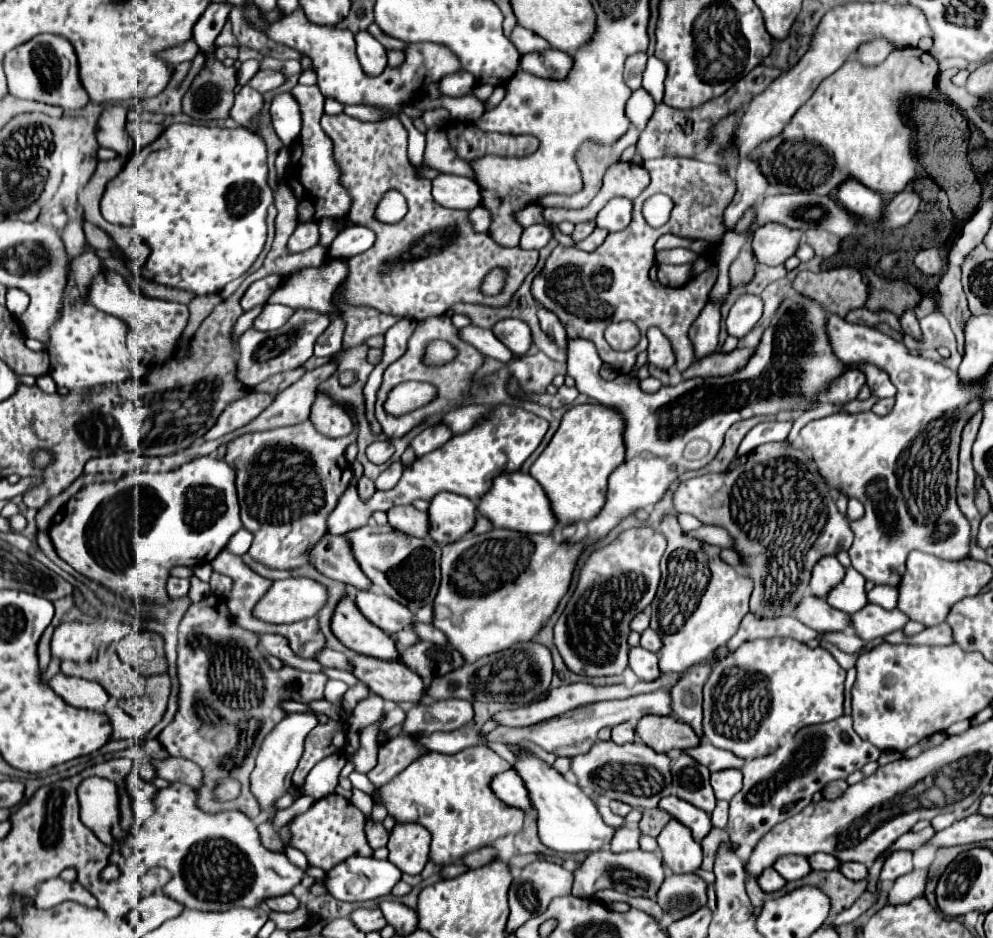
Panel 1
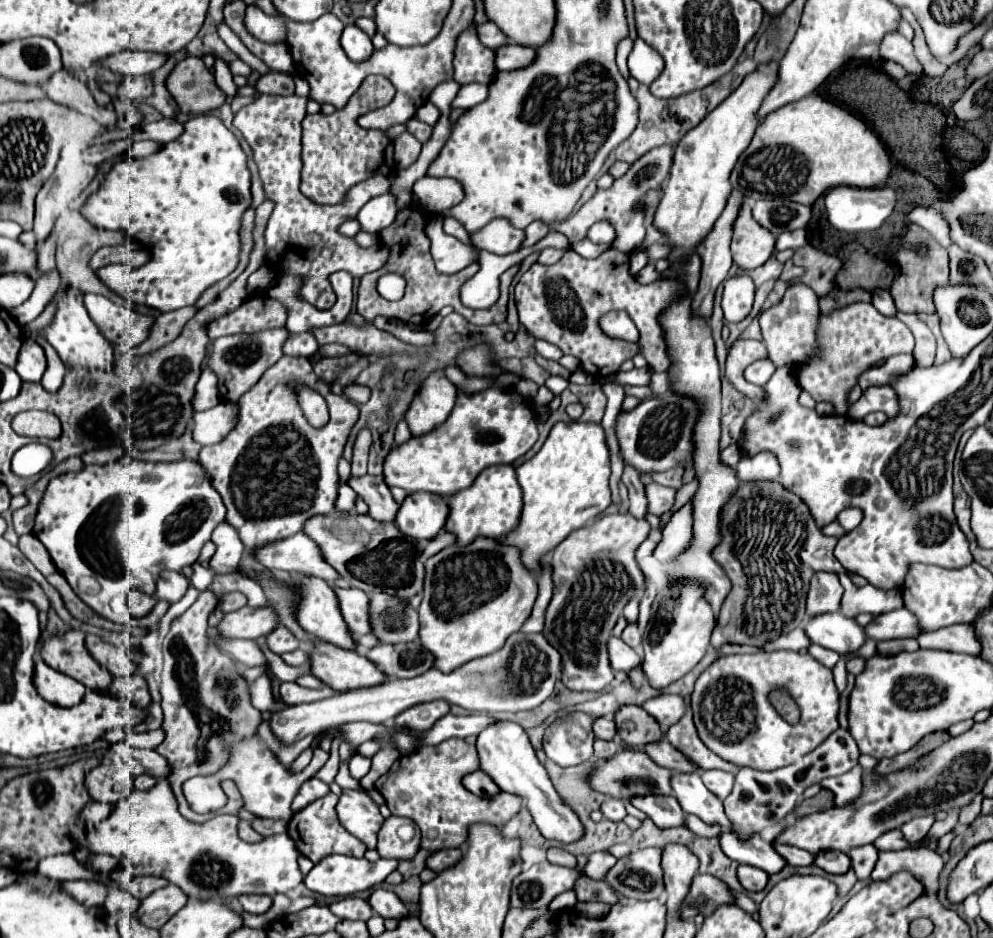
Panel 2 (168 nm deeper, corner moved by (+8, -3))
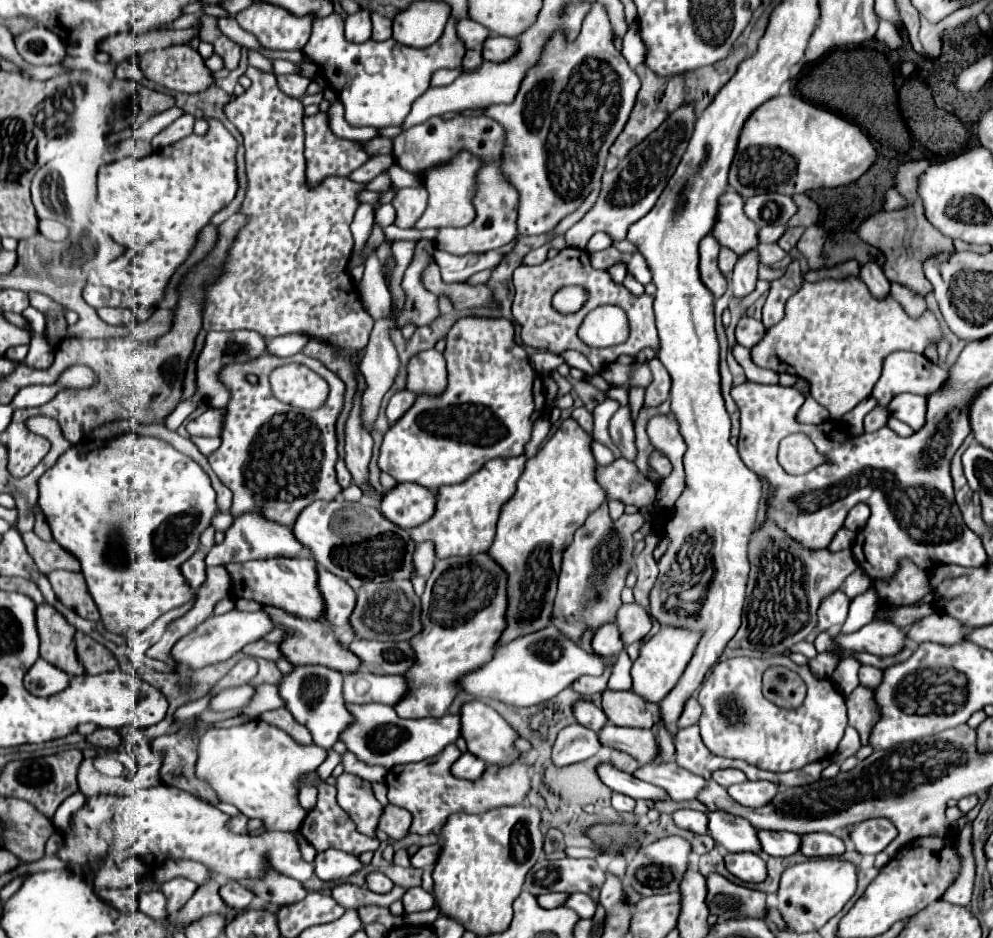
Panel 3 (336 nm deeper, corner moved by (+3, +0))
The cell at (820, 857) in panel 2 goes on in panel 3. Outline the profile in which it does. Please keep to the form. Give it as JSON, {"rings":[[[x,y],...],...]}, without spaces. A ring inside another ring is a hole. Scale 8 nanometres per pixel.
{"rings":[[[814,833],[802,837],[800,853],[806,857],[840,857],[844,853],[844,841],[838,835],[830,833]]]}

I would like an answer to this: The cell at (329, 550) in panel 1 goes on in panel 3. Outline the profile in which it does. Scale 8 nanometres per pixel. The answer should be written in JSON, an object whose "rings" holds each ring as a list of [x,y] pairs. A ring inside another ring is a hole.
{"rings":[[[256,513],[242,515],[240,519],[234,519],[232,527],[226,531],[226,539],[220,545],[214,545],[206,555],[206,565],[228,565],[228,563],[244,563],[252,559],[270,559],[270,557],[302,557],[304,545],[294,537],[290,527],[274,525],[270,521],[262,521]]]}

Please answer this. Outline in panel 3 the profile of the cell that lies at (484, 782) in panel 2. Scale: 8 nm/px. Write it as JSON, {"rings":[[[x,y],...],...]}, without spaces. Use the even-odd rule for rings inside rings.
{"rings":[[[464,753],[454,765],[452,765],[452,775],[458,779],[468,779],[468,781],[476,781],[482,777],[486,765],[484,761],[478,761],[472,753]]]}

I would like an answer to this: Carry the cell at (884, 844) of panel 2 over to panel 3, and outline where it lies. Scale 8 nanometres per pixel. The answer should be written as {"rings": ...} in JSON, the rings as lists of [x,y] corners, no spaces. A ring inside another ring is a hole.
{"rings":[[[868,819],[858,825],[854,825],[850,837],[854,843],[854,849],[862,855],[878,855],[884,851],[894,839],[898,831],[890,819]]]}

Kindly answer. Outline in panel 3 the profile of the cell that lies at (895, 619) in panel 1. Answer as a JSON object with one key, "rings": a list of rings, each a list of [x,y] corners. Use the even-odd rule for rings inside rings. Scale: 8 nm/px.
{"rings":[[[932,613],[928,617],[922,617],[912,625],[908,625],[904,631],[906,631],[906,639],[914,643],[932,641],[932,643],[954,645],[964,641],[962,625],[942,613]]]}

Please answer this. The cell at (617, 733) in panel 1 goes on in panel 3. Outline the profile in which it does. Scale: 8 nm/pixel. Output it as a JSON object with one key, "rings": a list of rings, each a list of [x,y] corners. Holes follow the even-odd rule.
{"rings":[[[578,701],[578,703],[574,705],[574,715],[576,715],[576,721],[578,721],[578,723],[586,725],[588,729],[592,729],[592,731],[596,731],[596,733],[598,733],[602,727],[606,727],[606,723],[608,723],[608,717],[606,717],[606,713],[602,711],[602,707],[598,707],[598,705],[590,703],[590,701]]]}

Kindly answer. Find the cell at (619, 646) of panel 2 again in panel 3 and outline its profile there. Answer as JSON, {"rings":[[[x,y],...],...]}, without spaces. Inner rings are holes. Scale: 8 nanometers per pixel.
{"rings":[[[604,625],[602,629],[598,629],[592,645],[594,645],[594,651],[602,657],[618,657],[620,651],[624,651],[624,643],[620,639],[616,625]]]}

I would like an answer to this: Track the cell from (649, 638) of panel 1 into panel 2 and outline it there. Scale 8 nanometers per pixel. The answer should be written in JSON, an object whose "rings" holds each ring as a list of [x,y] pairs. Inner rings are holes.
{"rings":[[[627,624],[627,628],[625,628],[623,634],[621,634],[621,640],[623,640],[625,644],[629,644],[631,648],[637,648],[637,646],[641,644],[641,632],[639,632],[637,624]]]}

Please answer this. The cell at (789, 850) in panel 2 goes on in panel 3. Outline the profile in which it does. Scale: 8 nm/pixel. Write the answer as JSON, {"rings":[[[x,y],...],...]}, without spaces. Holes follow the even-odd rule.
{"rings":[[[758,831],[758,839],[762,841],[762,851],[774,857],[788,857],[798,853],[800,837],[794,833],[774,833],[774,831]]]}

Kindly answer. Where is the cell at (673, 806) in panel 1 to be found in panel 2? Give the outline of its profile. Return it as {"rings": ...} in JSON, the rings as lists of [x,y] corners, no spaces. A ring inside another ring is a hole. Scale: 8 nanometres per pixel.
{"rings":[[[633,796],[629,800],[635,808],[643,810],[659,828],[671,828],[671,826],[683,826],[685,812],[681,810],[679,802],[673,796]]]}

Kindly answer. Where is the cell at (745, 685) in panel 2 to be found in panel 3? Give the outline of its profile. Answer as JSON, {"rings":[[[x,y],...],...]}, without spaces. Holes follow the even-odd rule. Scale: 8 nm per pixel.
{"rings":[[[786,655],[770,659],[734,657],[718,661],[700,687],[698,703],[702,705],[698,725],[706,747],[710,747],[716,755],[742,759],[766,771],[794,771],[830,757],[848,727],[844,695],[832,685],[832,681],[816,677],[808,665],[798,665]],[[772,665],[796,671],[806,683],[808,695],[798,711],[780,709],[764,699],[762,673]]]}

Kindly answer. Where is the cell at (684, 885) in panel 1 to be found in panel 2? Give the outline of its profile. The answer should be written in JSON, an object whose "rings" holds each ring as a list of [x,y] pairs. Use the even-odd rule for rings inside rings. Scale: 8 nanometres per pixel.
{"rings":[[[697,874],[693,878],[689,896],[683,902],[681,918],[693,922],[693,918],[697,914],[711,916],[715,912],[715,908],[719,908],[721,904],[735,904],[735,896],[727,888],[727,884],[717,880],[715,876]]]}

